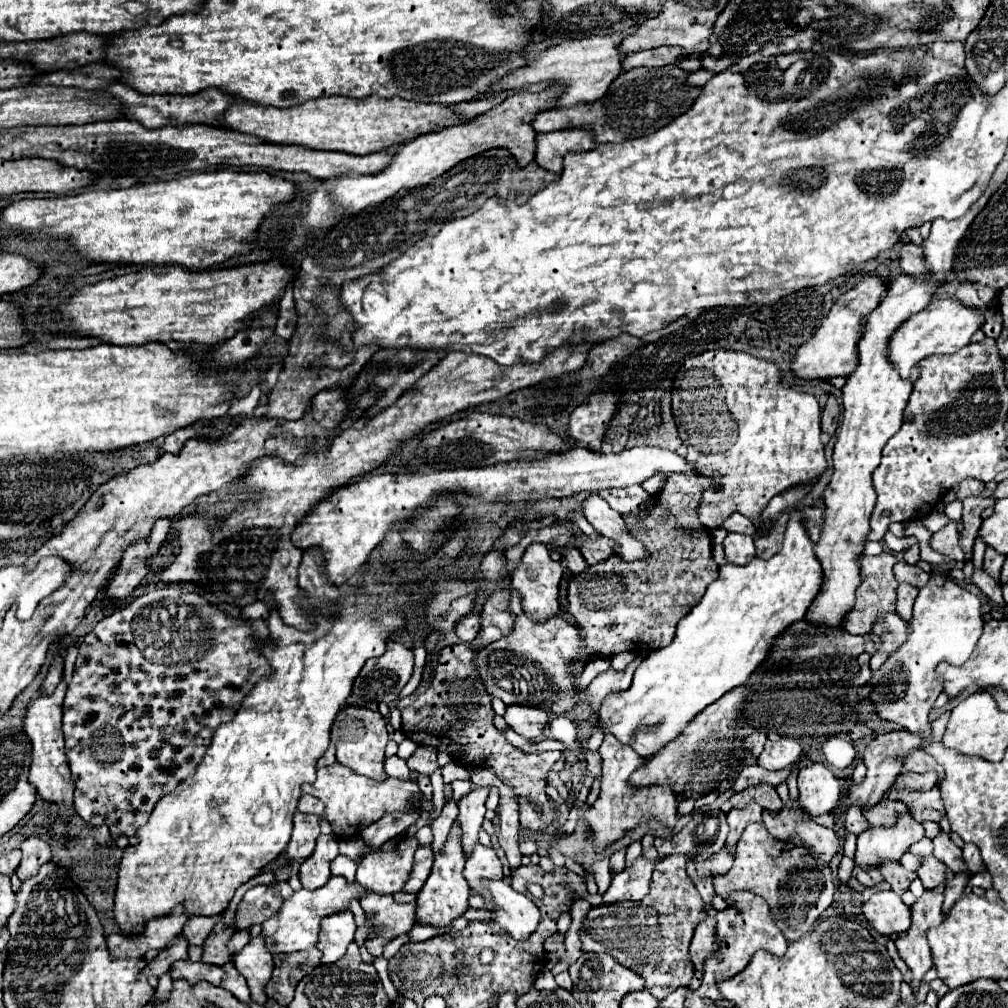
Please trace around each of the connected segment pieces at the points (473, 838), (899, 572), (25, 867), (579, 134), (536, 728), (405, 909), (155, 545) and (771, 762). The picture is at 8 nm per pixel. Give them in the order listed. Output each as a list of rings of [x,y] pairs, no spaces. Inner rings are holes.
[[[476,787],[458,801],[458,809],[460,809],[458,821],[462,827],[462,847],[466,855],[472,851],[472,845],[478,841],[478,831],[482,827],[484,813],[486,813],[484,803],[488,793],[490,787]]]
[[[904,559],[894,565],[894,575],[900,583],[912,583],[916,587],[924,587],[930,579],[930,573],[922,571],[918,565],[908,565]]]
[[[36,835],[24,839],[20,849],[22,849],[22,861],[20,861],[20,867],[18,867],[18,877],[20,879],[36,875],[40,865],[44,865],[44,861],[52,859],[48,841],[44,841],[44,839],[36,837]]]
[[[588,127],[564,129],[564,131],[554,131],[554,133],[538,133],[536,135],[534,161],[548,171],[560,173],[562,171],[562,159],[566,153],[588,151],[594,147],[596,145],[592,141],[592,133]]]
[[[506,705],[504,719],[518,735],[526,739],[538,739],[540,731],[550,721],[548,711],[540,707],[528,707],[528,705]]]
[[[366,889],[360,897],[360,905],[364,913],[372,917],[372,933],[366,941],[370,955],[382,955],[382,947],[390,939],[408,933],[416,923],[416,903],[398,905],[392,895],[380,895]],[[378,925],[384,925],[384,931],[380,935],[374,935]]]
[[[160,519],[154,525],[154,529],[146,541],[130,547],[126,557],[122,557],[122,561],[120,561],[114,581],[106,587],[106,597],[104,597],[106,601],[112,601],[112,603],[124,601],[134,591],[134,587],[144,581],[144,577],[150,571],[148,559],[152,559],[160,551],[160,547],[164,545],[164,541],[168,537],[168,529],[170,529],[170,521]]]
[[[780,737],[778,741],[766,741],[764,751],[758,757],[758,765],[764,769],[786,769],[794,765],[802,755],[802,747],[792,737]]]

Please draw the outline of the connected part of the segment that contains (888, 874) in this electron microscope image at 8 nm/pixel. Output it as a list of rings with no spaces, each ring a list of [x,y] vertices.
[[[882,863],[880,867],[880,873],[882,873],[882,877],[884,877],[884,881],[886,883],[890,883],[890,887],[892,887],[892,891],[894,893],[902,893],[902,891],[906,891],[908,887],[910,887],[910,881],[916,877],[916,873],[908,873],[900,863]]]

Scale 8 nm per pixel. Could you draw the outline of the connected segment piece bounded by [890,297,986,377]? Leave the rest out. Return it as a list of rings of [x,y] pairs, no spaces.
[[[954,297],[930,301],[926,309],[922,309],[920,313],[904,321],[904,327],[896,329],[896,333],[892,335],[892,345],[890,345],[892,363],[896,365],[900,375],[906,377],[910,373],[910,367],[928,355],[960,351],[964,345],[970,343],[972,335],[982,327],[984,315],[986,315],[986,307],[980,307],[980,309],[966,307]]]

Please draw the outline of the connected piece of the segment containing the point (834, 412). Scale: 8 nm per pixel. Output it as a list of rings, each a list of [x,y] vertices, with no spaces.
[[[828,395],[828,403],[822,411],[822,431],[826,431],[828,435],[834,435],[836,427],[840,421],[840,407],[838,407],[838,399],[834,395]]]

